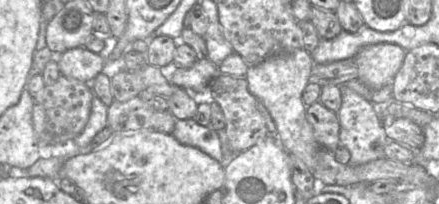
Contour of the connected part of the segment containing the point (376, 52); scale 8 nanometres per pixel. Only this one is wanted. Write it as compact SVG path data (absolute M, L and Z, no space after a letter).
M389 43L363 47L354 57L358 79L372 89L391 84L403 63L405 52L400 46Z

